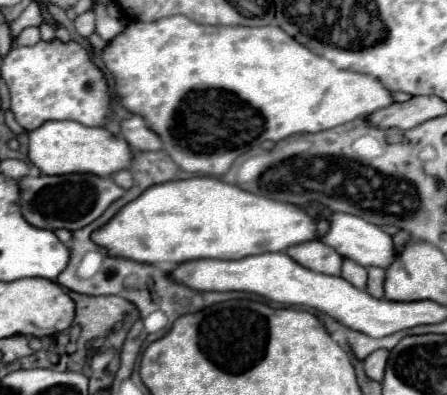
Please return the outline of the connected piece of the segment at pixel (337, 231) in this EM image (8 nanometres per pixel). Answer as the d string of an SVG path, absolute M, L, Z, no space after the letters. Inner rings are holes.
M342 213L330 215L330 231L326 233L326 239L322 239L322 241L330 243L330 247L334 247L342 257L352 259L362 267L382 267L382 269L386 269L396 259L396 249L394 249L392 235L388 235L380 227L376 227L376 225L364 221L362 217L356 217L356 215L342 215Z

